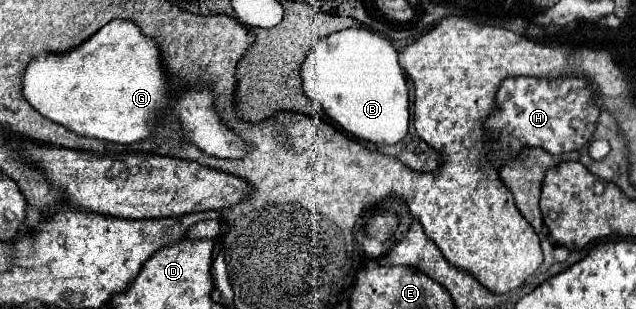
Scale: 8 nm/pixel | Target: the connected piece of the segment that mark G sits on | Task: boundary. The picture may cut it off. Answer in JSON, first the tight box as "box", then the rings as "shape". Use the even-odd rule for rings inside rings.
{"box":[22,19,252,159],"shape":[[[112,19],[90,39],[64,53],[36,55],[22,77],[24,99],[46,119],[68,131],[106,143],[134,145],[164,129],[166,117],[176,117],[184,143],[196,145],[202,153],[222,159],[242,159],[252,151],[240,135],[228,127],[216,105],[210,85],[176,89],[164,67],[156,39],[146,37],[136,23]]]}

